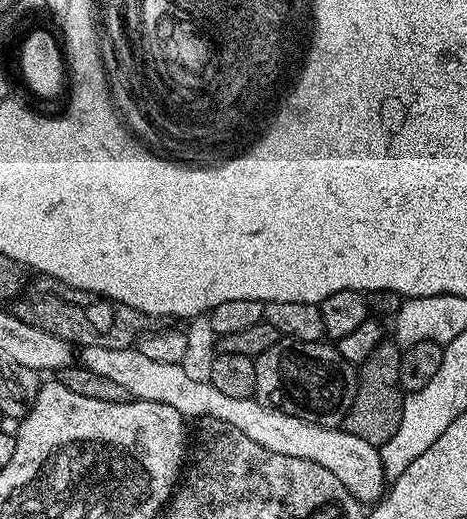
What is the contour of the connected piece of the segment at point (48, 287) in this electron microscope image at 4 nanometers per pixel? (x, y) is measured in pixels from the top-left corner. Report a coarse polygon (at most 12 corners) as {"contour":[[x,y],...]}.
{"contour":[[34,279],[17,318],[78,348],[127,349],[150,316]]}

